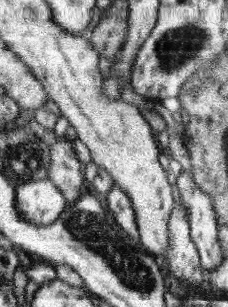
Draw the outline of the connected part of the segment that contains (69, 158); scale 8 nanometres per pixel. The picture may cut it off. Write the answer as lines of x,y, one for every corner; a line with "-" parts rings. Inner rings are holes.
57,139
50,145
49,178
59,186
72,206
80,200
86,191
84,185
83,163
76,158
72,142

